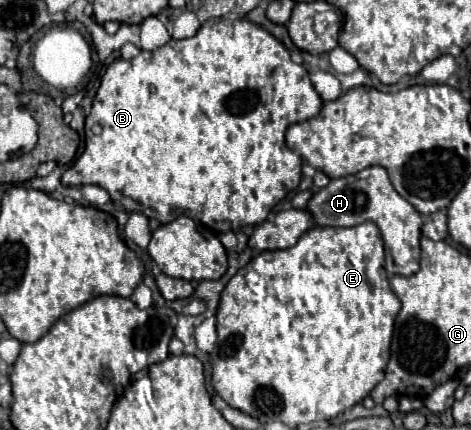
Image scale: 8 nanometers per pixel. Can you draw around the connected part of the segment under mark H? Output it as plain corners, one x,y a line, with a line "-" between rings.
369,166
359,174
331,180
325,188
313,194
313,198
307,204
307,210
311,212
311,216
319,226
355,226
357,222
365,222
365,220
375,222
385,242
387,274
411,276
419,270
419,252
421,252
419,238
421,238
423,218
405,198
401,198
395,192
385,168

